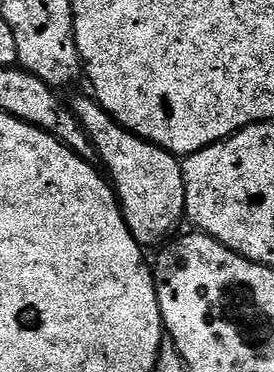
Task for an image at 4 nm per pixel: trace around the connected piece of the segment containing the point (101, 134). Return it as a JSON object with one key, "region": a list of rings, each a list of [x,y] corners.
{"region":[[[87,95],[73,103],[73,110],[91,138],[96,156],[100,160],[103,158],[102,166],[105,171],[107,166],[106,174],[113,184],[129,233],[133,233],[140,247],[158,248],[172,238],[171,230],[179,222],[184,222],[187,213],[183,164],[176,156],[155,143],[145,141],[140,135],[134,135],[120,127],[98,99]]]}

